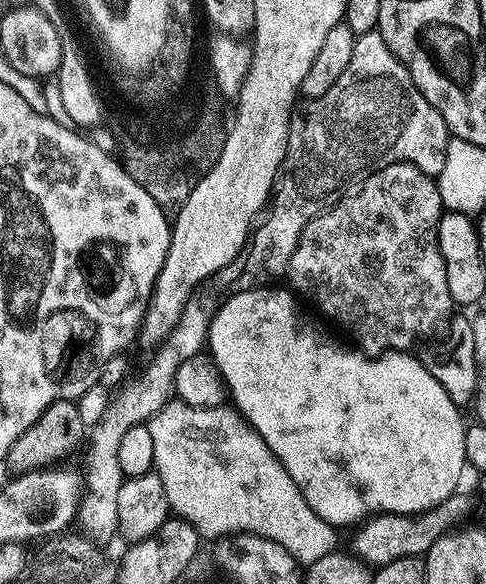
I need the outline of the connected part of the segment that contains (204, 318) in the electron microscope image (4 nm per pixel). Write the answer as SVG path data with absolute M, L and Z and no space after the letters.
M368 31L359 35L355 41L355 53L351 57L351 65L347 65L347 69L343 69L343 77L339 77L339 81L335 81L335 85L331 85L331 89L327 89L327 93L314 99L305 99L294 110L293 116L289 118L287 149L281 162L281 169L277 173L277 180L273 182L273 190L268 204L260 218L254 222L243 249L228 265L229 267L241 267L241 263L245 263L245 259L249 259L249 267L241 267L241 271L237 271L237 279L229 279L229 287L225 287L225 289L221 289L221 285L227 283L224 267L219 269L216 275L202 281L193 290L175 329L171 329L171 333L165 338L164 343L156 348L152 354L154 355L153 361L146 367L145 373L122 397L121 403L113 401L108 404L104 415L92 428L93 444L89 447L91 451L89 473L84 474L83 485L87 494L93 498L93 505L117 505L119 489L127 478L119 469L119 441L123 438L123 433L127 433L127 429L132 427L148 424L149 418L160 407L164 407L166 403L170 402L171 396L174 394L173 381L176 370L183 361L202 354L207 343L213 314L232 295L251 291L254 287L272 284L277 281L273 279L279 278L280 275L282 278L288 272L289 262L306 225L322 211L329 210L335 202L335 196L344 196L350 189L360 187L363 180L372 175L374 171L382 171L385 167L396 163L410 163L423 173L434 177L440 175L450 138L449 126L429 104L427 97L423 97L423 93L419 93L415 81L411 81L411 73L407 73L407 69L398 61L395 53L391 53L391 49L380 31Z

